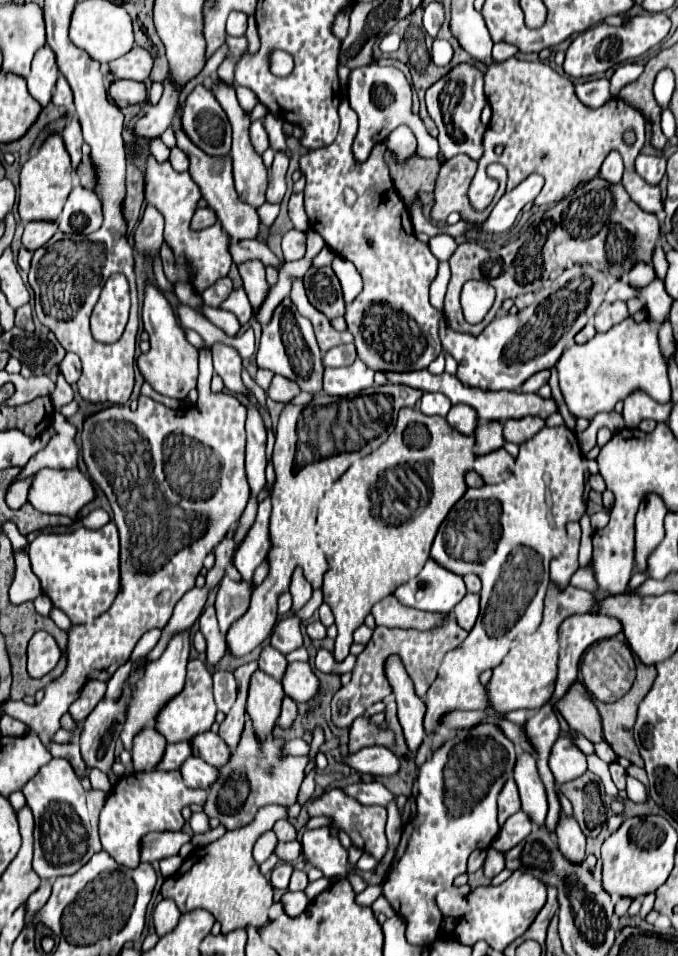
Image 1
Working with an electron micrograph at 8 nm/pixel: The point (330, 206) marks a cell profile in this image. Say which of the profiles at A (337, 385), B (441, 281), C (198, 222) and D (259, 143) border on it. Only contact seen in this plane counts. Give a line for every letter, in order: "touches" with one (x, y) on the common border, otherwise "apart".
A: touches (366, 364)
B: touches (429, 290)
C: apart
D: apart

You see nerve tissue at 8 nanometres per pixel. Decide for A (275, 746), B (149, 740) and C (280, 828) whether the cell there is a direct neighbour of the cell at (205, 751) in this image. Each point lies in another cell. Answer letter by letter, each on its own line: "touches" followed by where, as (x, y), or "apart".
A: touches (228, 759)
B: apart
C: apart

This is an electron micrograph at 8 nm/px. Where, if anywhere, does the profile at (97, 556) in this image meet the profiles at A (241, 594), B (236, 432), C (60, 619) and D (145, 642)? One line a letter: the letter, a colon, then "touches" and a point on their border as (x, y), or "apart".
A: apart
B: touches (118, 588)
C: touches (64, 613)
D: apart

